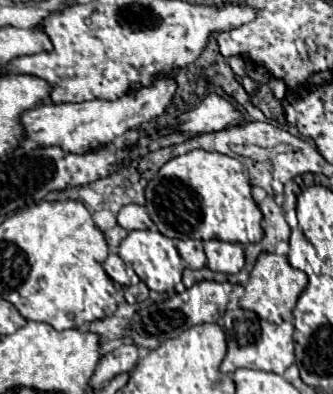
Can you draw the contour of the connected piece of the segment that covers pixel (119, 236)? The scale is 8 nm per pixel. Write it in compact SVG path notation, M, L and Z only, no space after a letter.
M116 225L116 227L104 231L106 243L108 243L108 247L110 247L110 253L118 253L118 245L120 245L120 241L122 241L126 235L128 235L128 231L122 229L120 225Z

